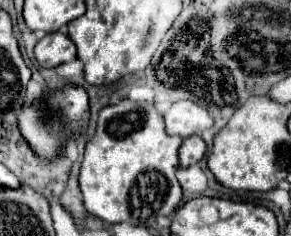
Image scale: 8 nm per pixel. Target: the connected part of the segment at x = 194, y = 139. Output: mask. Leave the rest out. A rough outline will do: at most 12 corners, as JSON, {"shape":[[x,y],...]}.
{"shape":[[190,136],[180,146],[186,168],[206,154],[202,136]]}

